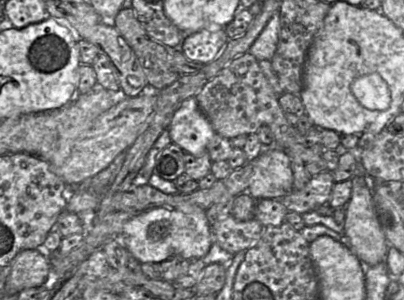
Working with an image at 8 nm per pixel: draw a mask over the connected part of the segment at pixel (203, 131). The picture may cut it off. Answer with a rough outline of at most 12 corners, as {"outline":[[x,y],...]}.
{"outline":[[195,97],[186,99],[168,128],[172,143],[200,156],[215,131]]}

